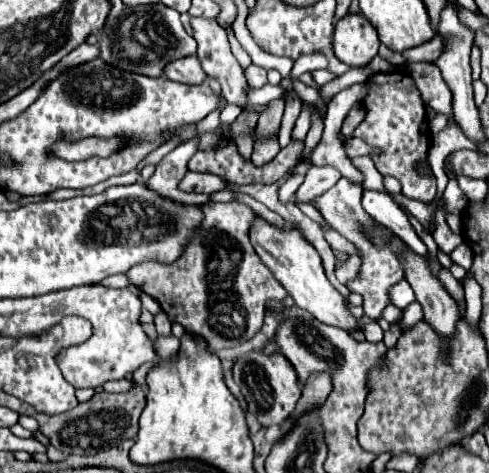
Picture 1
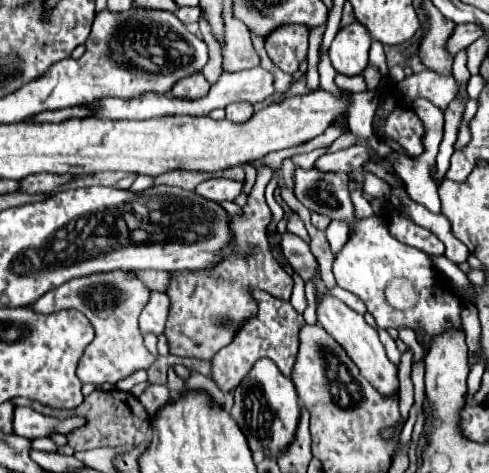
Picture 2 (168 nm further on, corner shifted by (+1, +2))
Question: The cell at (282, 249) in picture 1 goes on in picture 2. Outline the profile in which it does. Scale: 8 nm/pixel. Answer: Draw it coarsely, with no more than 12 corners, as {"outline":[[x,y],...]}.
{"outline":[[323,290],[317,320],[381,394],[399,386],[377,330]]}

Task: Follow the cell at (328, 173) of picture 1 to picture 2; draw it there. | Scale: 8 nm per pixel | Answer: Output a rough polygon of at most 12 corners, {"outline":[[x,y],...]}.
{"outline":[[365,146],[323,154],[315,168],[321,172],[353,172],[365,160]]}

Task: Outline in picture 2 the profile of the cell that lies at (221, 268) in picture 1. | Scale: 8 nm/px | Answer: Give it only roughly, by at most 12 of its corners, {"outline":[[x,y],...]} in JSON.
{"outline":[[261,166],[211,268],[173,272],[171,354],[209,360],[257,314],[251,290],[290,300],[267,240]]}

